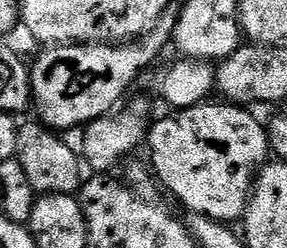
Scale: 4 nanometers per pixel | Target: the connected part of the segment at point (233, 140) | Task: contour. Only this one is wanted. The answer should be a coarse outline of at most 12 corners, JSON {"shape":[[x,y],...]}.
{"shape":[[213,100],[147,135],[151,170],[216,222],[244,219],[270,161],[252,109]]}

